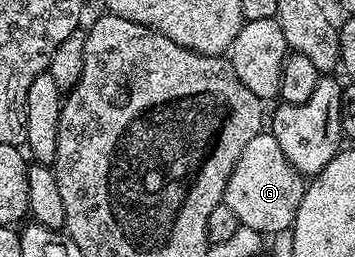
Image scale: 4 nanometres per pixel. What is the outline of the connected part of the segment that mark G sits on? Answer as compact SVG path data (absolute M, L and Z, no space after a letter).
M262 132L252 135L246 141L245 151L241 159L235 164L231 176L227 180L227 188L223 204L235 212L238 223L252 230L257 230L263 236L269 234L281 234L292 227L295 216L298 214L297 209L305 195L306 179L296 170L283 154L283 148L279 148L279 140L271 132Z

